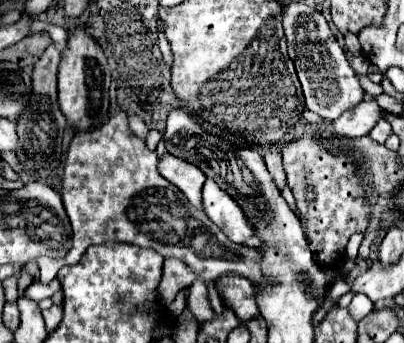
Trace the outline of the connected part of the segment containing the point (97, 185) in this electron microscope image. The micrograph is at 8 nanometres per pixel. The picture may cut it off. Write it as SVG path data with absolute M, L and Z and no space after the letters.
M116 111L96 135L74 135L64 163L60 193L72 223L72 249L60 263L62 267L76 263L90 245L104 241L150 247L166 259L180 259L196 273L196 281L188 287L186 309L198 323L206 323L214 317L214 311L208 311L208 281L236 273L266 287L272 281L262 273L264 255L256 247L232 243L204 211L196 211L184 199L184 193L158 173L156 165L156 153L130 133L124 111Z

